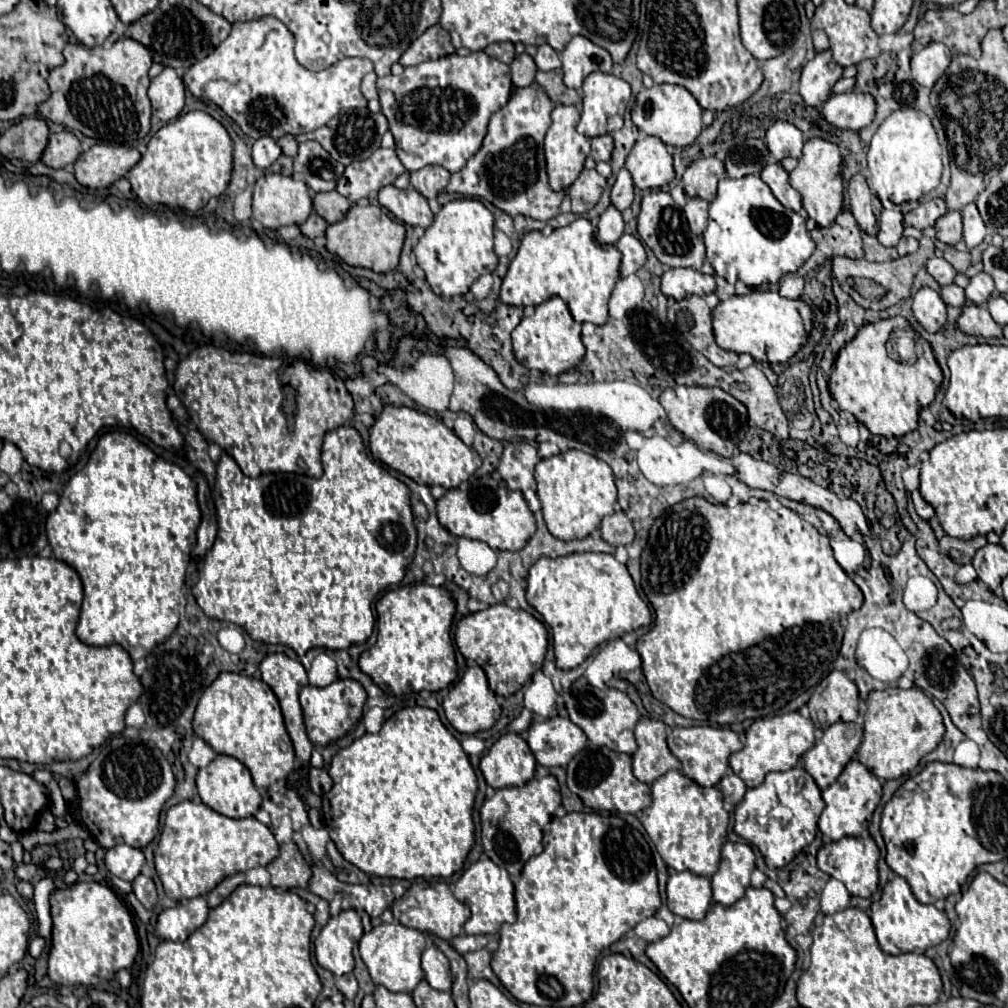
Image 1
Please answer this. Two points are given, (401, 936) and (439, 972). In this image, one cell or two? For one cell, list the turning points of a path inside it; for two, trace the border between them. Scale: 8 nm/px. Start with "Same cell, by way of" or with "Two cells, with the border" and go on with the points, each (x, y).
Two cells, with the border (424, 979), (424, 970), (421, 966), (421, 956), (423, 955), (423, 952), (428, 948), (429, 943)

